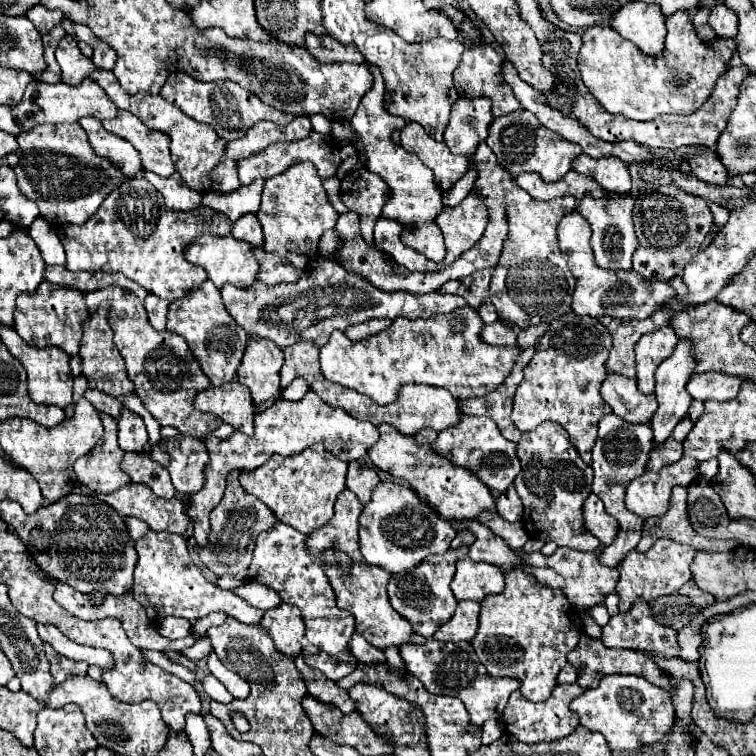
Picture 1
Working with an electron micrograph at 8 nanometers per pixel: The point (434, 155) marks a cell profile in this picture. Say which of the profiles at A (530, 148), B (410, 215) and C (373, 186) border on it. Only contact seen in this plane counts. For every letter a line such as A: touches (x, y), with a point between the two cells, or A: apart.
A: apart
B: touches (424, 164)
C: apart

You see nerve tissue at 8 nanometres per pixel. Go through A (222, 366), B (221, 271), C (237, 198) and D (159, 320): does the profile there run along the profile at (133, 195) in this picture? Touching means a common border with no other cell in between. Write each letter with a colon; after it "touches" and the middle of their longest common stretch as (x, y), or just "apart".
A: touches (186, 293)
B: touches (194, 241)
C: touches (218, 211)
D: touches (160, 297)

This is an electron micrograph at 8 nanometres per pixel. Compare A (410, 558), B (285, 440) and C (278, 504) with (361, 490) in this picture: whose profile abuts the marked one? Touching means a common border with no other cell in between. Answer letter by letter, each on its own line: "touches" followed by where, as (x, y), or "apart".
A: touches (373, 492)
B: touches (356, 460)
C: touches (346, 475)

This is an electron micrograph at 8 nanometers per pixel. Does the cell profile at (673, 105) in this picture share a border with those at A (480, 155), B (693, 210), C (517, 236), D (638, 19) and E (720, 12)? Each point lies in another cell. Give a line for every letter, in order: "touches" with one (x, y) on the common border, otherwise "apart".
A: apart
B: apart
C: apart
D: touches (636, 45)
E: touches (725, 38)

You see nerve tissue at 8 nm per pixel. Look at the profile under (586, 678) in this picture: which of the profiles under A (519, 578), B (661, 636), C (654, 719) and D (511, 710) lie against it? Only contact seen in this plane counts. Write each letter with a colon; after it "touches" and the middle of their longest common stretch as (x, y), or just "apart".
A: touches (574, 647)
B: touches (624, 648)
C: touches (630, 674)
D: touches (581, 686)

